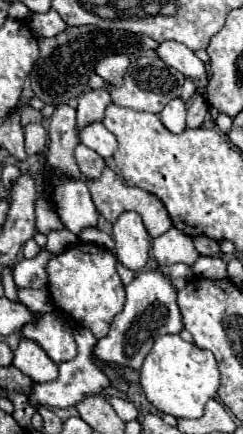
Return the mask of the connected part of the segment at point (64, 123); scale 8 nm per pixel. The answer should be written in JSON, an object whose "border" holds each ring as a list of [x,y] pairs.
{"border":[[[70,105],[56,107],[54,115],[50,117],[48,137],[50,145],[46,151],[46,163],[54,173],[70,173],[70,177],[82,177],[78,173],[78,163],[74,161],[74,149],[80,143],[76,125],[76,109]]]}

